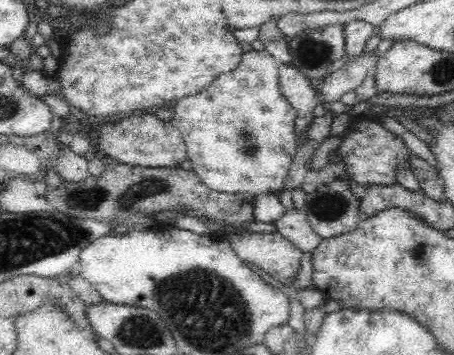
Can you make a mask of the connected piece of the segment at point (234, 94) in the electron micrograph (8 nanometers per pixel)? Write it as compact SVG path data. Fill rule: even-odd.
M252 48L250 52L243 54L240 63L228 73L223 73L218 76L204 91L198 95L191 95L188 100L181 99L180 102L174 104L170 108L174 112L169 124L174 126L185 141L187 148L187 159L192 162L193 171L200 177L200 180L212 191L217 191L226 194L248 193L255 197L256 195L274 194L280 191L284 186L284 180L287 179L288 171L290 170L293 156L296 154L296 136L295 136L295 119L296 111L292 108L286 98L279 90L279 68L272 54L269 54L266 49L257 51Z

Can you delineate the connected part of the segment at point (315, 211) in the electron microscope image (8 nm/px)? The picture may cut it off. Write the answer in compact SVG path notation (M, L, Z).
M338 177L330 184L318 185L314 192L306 195L304 214L307 216L310 226L322 239L350 232L356 228L361 220L358 216L361 200L356 199L352 189L350 189L349 182L349 179Z

